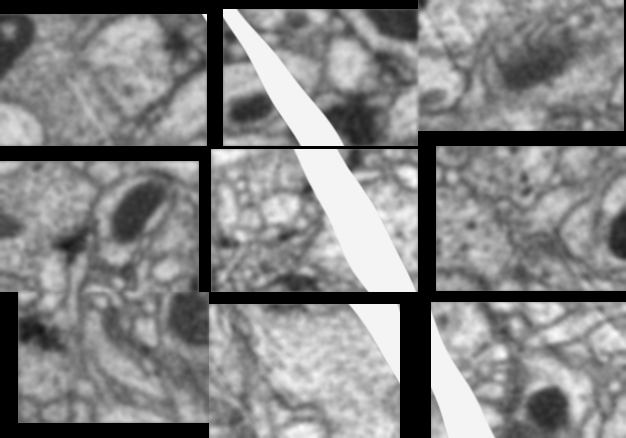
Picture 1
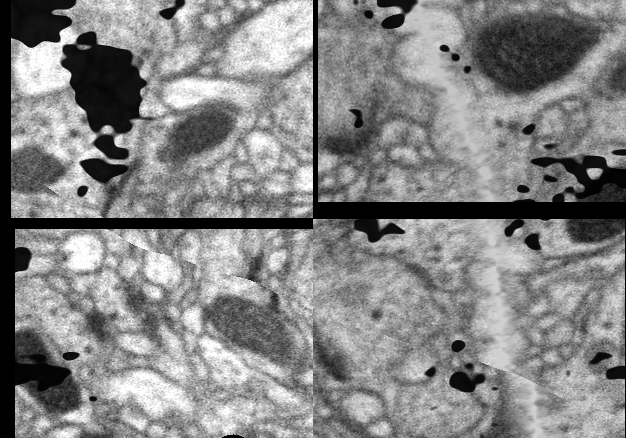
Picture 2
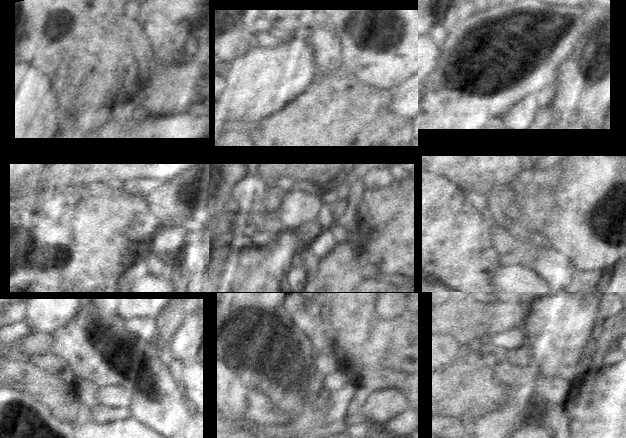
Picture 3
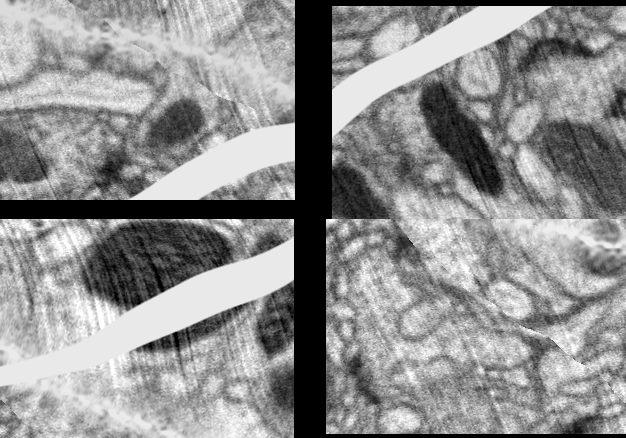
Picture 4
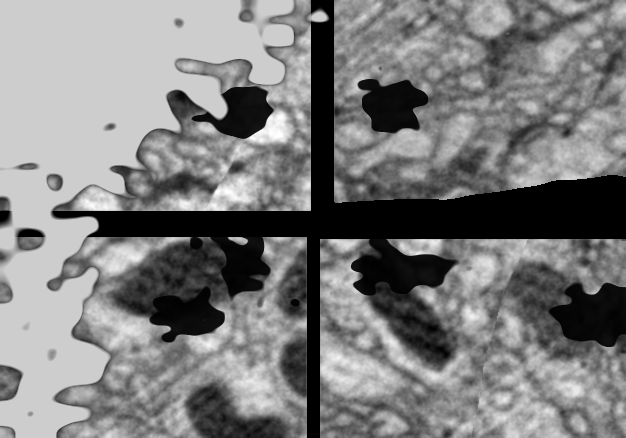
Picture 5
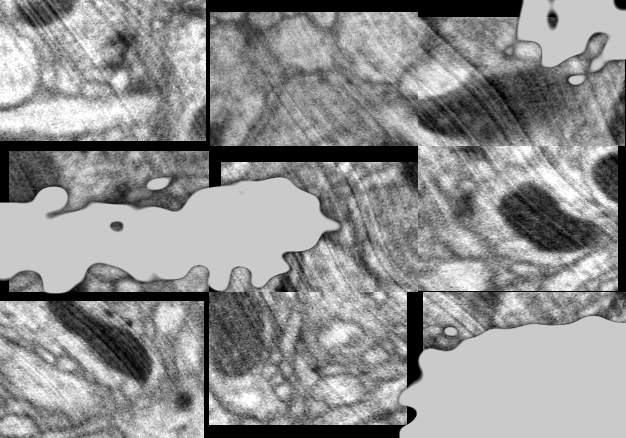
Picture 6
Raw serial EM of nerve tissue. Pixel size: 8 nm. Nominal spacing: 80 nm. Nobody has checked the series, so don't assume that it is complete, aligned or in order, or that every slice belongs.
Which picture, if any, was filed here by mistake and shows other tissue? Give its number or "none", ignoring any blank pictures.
none

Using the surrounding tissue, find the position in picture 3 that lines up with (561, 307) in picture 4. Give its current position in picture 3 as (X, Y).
(568, 281)

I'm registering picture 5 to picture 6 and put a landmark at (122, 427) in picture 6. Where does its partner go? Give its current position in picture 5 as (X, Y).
(412, 409)

